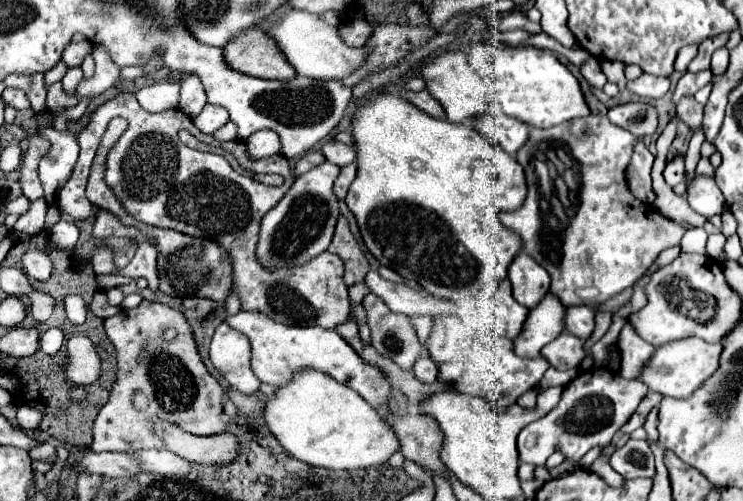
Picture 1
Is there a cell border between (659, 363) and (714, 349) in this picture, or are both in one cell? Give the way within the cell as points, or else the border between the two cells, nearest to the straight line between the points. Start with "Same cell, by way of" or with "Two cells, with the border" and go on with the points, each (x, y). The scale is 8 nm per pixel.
Same cell, by way of (684, 354)

